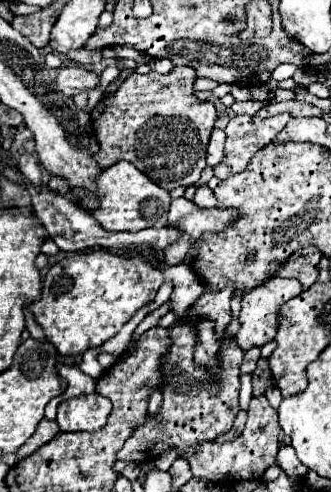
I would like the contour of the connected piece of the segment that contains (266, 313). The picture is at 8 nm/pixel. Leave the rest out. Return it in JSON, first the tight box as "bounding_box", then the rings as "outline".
{"bounding_box":[236,277,302,351],"outline":[[[284,277],[268,279],[262,285],[244,293],[242,295],[242,309],[240,309],[240,331],[236,333],[236,343],[244,351],[248,351],[250,347],[264,347],[266,343],[270,343],[276,335],[280,305],[284,305],[288,299],[292,299],[300,293],[302,293],[302,285],[294,279],[284,279]]]}

